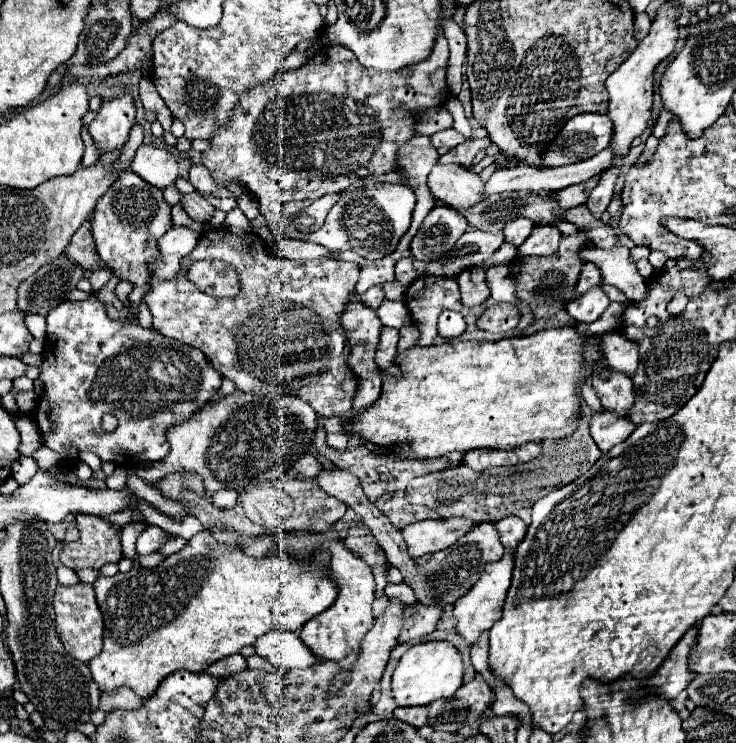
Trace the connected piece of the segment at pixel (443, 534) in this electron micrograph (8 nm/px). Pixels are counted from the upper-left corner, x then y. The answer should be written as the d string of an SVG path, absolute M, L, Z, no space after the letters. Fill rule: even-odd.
M465 518L453 520L421 520L405 526L401 530L403 540L407 544L409 556L417 560L423 554L433 554L437 550L449 548L459 536L469 532L475 522Z

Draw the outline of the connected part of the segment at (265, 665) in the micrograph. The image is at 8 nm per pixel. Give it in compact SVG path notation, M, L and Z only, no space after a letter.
M249 656L247 658L247 668L257 668L257 670L267 670L267 672L277 672L277 668L271 664L271 662L267 662L265 658L261 658L261 656Z

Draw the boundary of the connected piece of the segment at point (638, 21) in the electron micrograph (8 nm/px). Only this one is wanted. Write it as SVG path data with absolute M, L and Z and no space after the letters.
M645 12L635 14L635 38L637 38L637 40L641 40L643 36L647 36L649 26L651 26L651 18L649 18Z

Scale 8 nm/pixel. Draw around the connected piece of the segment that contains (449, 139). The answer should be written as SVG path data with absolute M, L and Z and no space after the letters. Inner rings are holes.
M449 128L449 130L443 130L443 132L437 132L431 136L431 142L435 148L455 148L457 144L461 144L465 140L463 134L459 134L455 128Z

